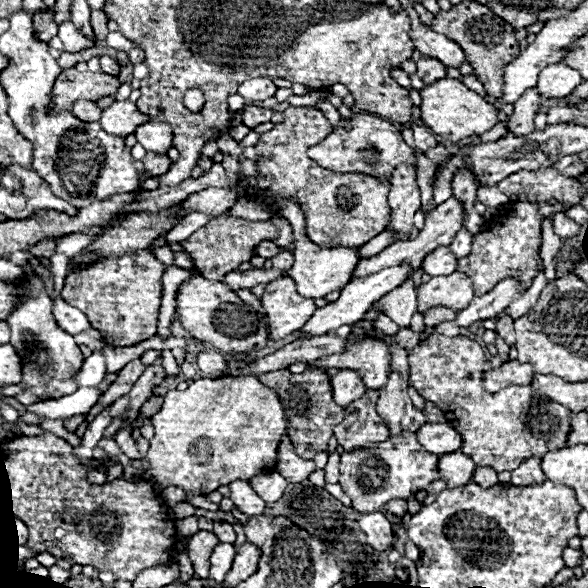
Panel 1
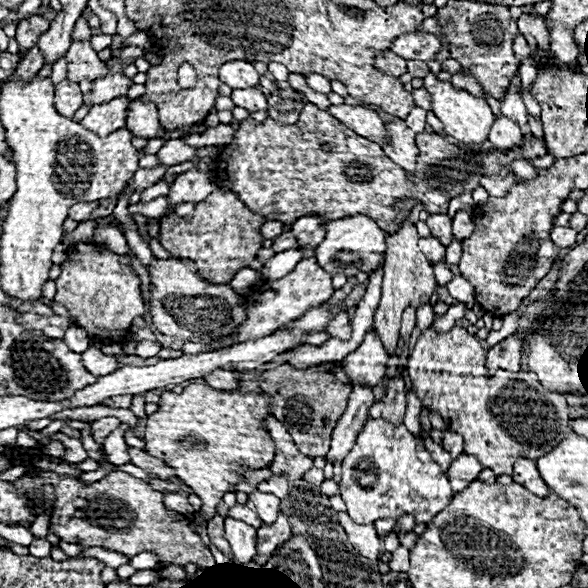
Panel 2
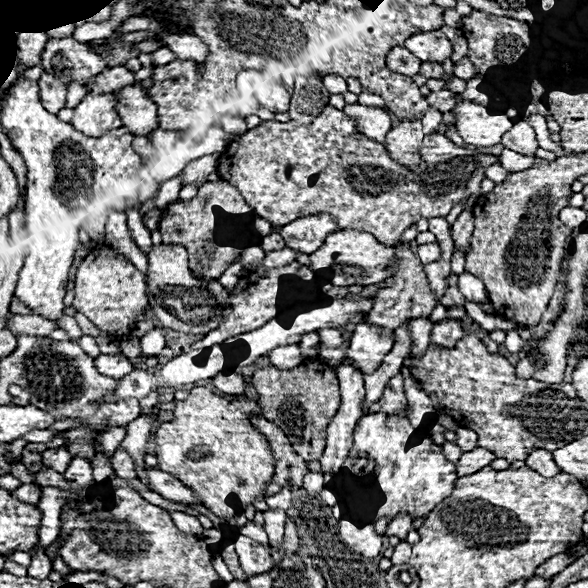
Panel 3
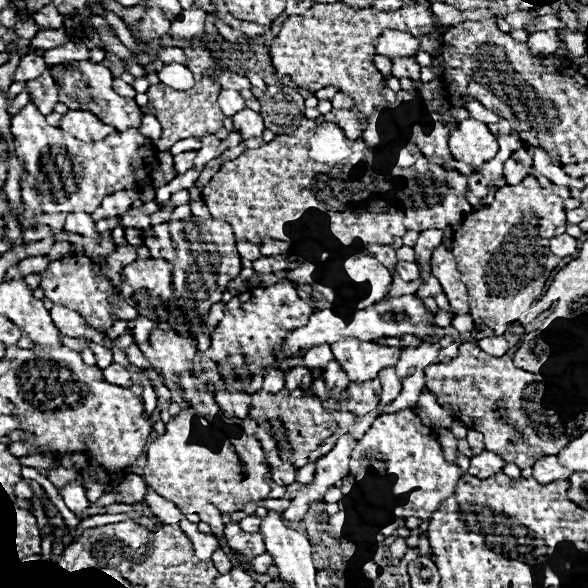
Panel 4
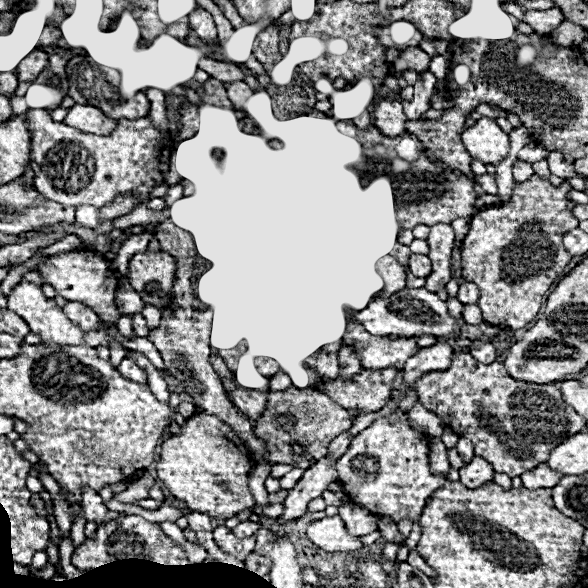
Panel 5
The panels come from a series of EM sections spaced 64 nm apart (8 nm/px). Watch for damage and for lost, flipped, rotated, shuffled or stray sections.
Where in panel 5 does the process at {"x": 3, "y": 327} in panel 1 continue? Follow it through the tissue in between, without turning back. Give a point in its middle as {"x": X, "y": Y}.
{"x": 5, "y": 347}

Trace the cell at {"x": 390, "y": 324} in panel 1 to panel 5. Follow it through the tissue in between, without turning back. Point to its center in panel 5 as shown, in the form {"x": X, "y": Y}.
{"x": 515, "y": 425}

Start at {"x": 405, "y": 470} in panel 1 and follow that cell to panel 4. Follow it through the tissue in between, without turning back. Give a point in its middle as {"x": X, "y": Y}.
{"x": 400, "y": 466}

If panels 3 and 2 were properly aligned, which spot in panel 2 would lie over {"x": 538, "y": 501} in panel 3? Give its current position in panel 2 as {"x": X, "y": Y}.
{"x": 538, "y": 528}

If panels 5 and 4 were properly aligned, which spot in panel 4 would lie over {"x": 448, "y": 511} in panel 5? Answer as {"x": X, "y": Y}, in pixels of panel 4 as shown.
{"x": 459, "y": 505}

